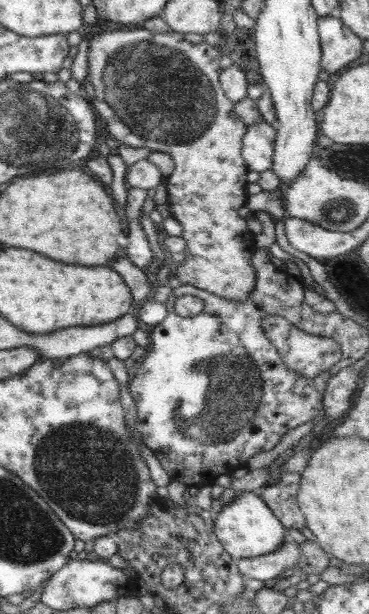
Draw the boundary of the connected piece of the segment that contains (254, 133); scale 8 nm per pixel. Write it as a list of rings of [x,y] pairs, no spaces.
[[[263,120],[247,126],[242,156],[249,171],[260,173],[272,169],[275,137],[278,137],[277,130]]]

